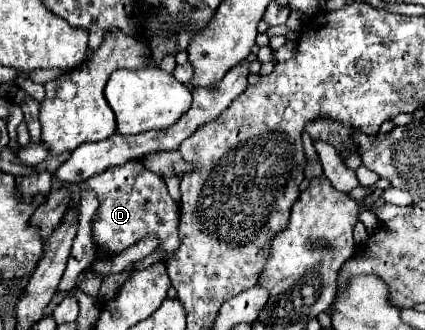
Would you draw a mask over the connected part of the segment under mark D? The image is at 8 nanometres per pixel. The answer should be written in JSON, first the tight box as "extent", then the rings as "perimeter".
{"extent":[84,161,178,263],"perimeter":[[[128,161],[126,165],[110,167],[106,173],[90,177],[84,183],[86,183],[86,187],[90,187],[96,193],[96,197],[100,201],[98,211],[96,211],[96,219],[92,223],[92,243],[96,249],[104,249],[104,253],[116,255],[116,253],[122,253],[124,249],[128,249],[130,245],[138,243],[140,239],[154,235],[154,237],[158,237],[156,251],[162,251],[160,261],[168,263],[174,257],[174,253],[178,249],[178,203],[170,197],[162,177],[148,171],[142,161]]]}

